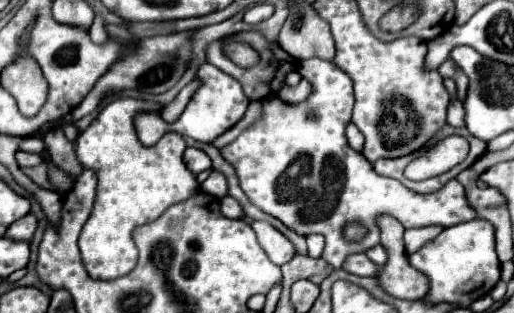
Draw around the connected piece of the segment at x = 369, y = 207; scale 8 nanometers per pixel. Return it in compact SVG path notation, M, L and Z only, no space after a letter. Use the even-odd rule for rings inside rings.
M320 58L302 60L298 72L310 78L314 94L296 106L286 106L280 98L266 98L262 102L262 118L220 150L234 164L240 186L254 206L276 216L298 234L322 234L326 238L322 258L334 268L340 268L348 254L380 244L380 229L374 220L378 214L398 218L404 228L432 224L446 228L478 218L458 180L450 180L432 194L418 194L394 178L376 174L372 164L348 146L344 128L352 118L353 82L334 62ZM350 222L360 222L366 228L362 240L344 238L344 228Z

